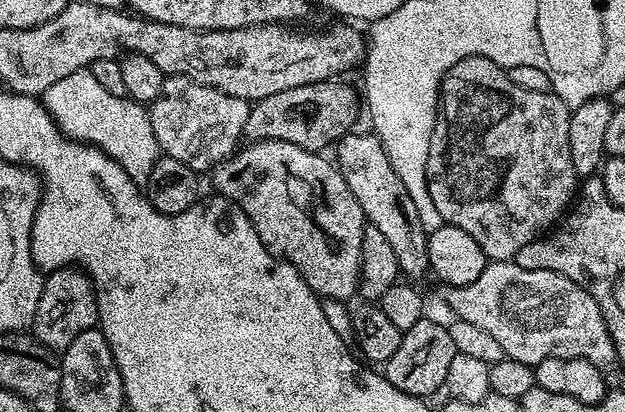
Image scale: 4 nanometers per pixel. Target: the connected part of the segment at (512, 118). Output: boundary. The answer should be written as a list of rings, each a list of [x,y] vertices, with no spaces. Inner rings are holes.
[[[472,55],[466,59],[461,59],[455,65],[451,65],[449,72],[442,77],[439,88],[437,120],[433,122],[431,145],[429,146],[427,169],[425,170],[431,201],[435,201],[435,209],[439,209],[442,220],[448,226],[463,229],[463,233],[475,237],[475,245],[479,245],[479,249],[483,249],[486,260],[516,260],[519,249],[523,249],[523,245],[527,245],[542,233],[548,232],[566,214],[567,208],[574,202],[575,192],[579,187],[579,176],[572,167],[571,148],[568,141],[570,114],[571,109],[560,94],[554,93],[552,90],[547,93],[531,93],[527,89],[519,89],[519,85],[515,85],[515,81],[511,81],[508,70],[487,57]]]

